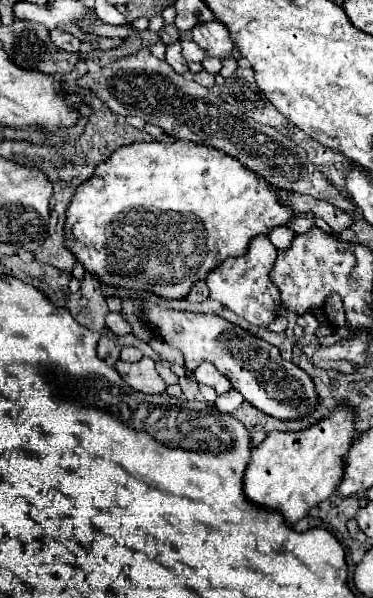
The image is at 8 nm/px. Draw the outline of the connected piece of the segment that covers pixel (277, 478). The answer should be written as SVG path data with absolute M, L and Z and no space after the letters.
M336 408L330 418L304 432L270 432L262 444L252 450L244 472L246 498L254 506L280 512L288 526L302 520L310 508L330 498L336 484L340 484L340 472L344 472L340 456L348 452L348 444L354 434L350 420L352 416L348 416L348 412L340 412L340 408Z

